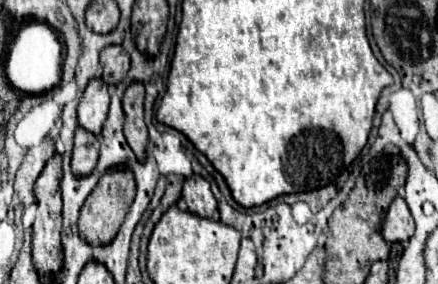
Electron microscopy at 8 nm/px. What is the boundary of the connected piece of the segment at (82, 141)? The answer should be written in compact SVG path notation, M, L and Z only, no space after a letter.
M77 128L75 132L75 146L73 146L73 156L71 156L71 168L77 176L91 174L99 158L99 136L85 130Z

